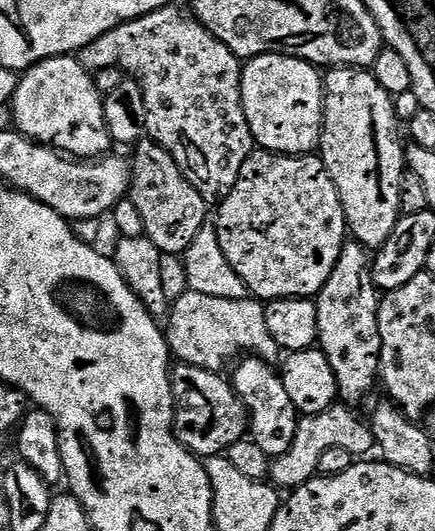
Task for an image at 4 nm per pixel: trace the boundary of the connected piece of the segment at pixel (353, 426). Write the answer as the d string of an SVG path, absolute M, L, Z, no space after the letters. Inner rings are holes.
M334 405L328 407L326 411L321 411L318 415L304 416L297 424L295 441L287 453L276 456L272 460L273 468L270 469L268 478L272 486L278 489L296 489L305 484L308 480L318 474L317 466L321 463L321 458L328 451L346 451L353 457L369 457L374 454L377 442L373 436L372 426L359 419L348 406Z

